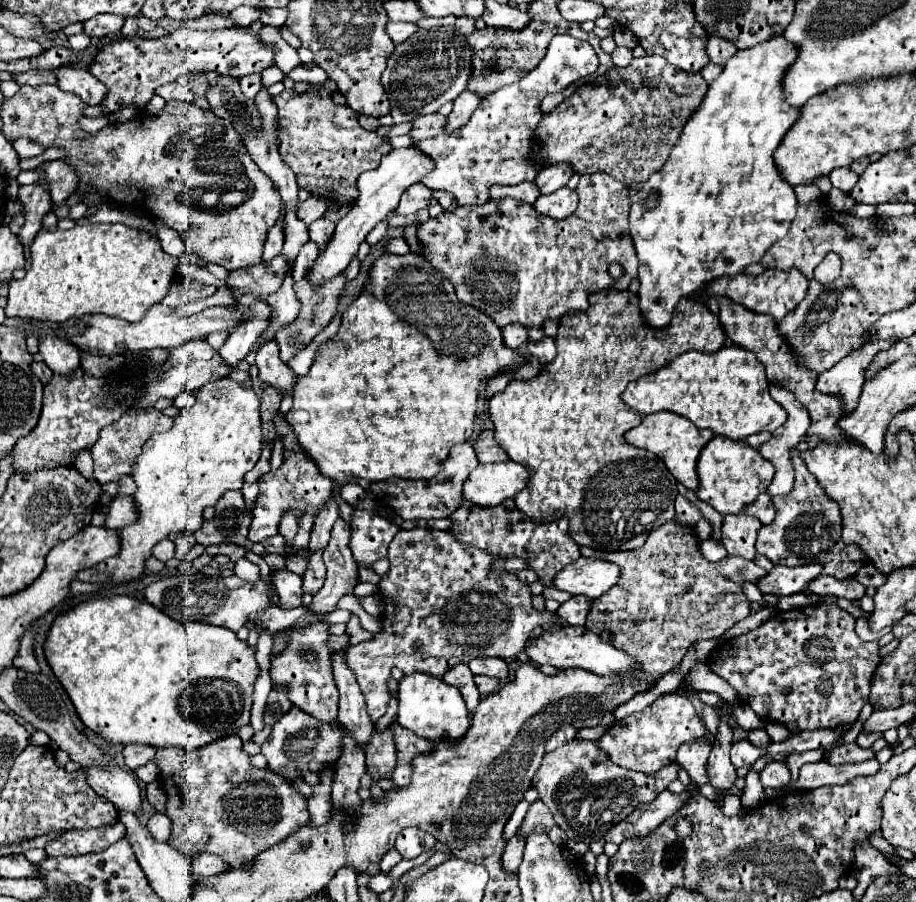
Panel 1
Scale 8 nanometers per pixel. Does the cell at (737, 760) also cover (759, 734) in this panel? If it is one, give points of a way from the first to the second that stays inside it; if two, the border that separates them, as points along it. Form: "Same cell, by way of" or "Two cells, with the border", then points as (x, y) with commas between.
Two cells, with the border (744, 736), (745, 740), (750, 741), (750, 743), (752, 743), (752, 745), (755, 745), (757, 748), (762, 748), (765, 752)

